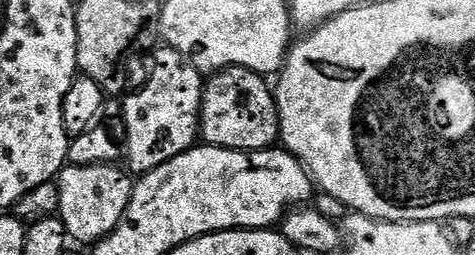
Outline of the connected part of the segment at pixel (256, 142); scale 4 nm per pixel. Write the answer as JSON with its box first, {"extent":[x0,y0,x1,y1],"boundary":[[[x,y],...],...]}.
{"extent":[199,66,280,150],"boundary":[[[240,66],[219,70],[206,79],[199,113],[199,133],[209,146],[226,150],[270,150],[280,141],[279,113],[272,87],[262,74]]]}

